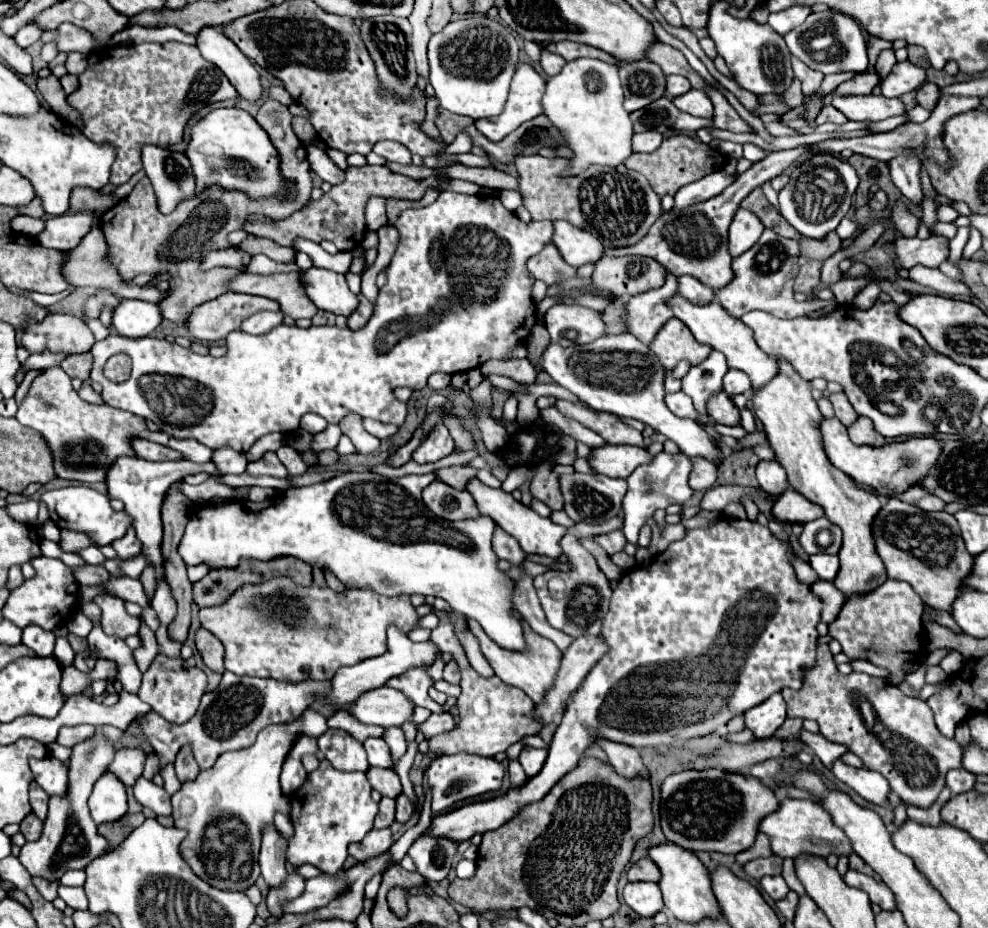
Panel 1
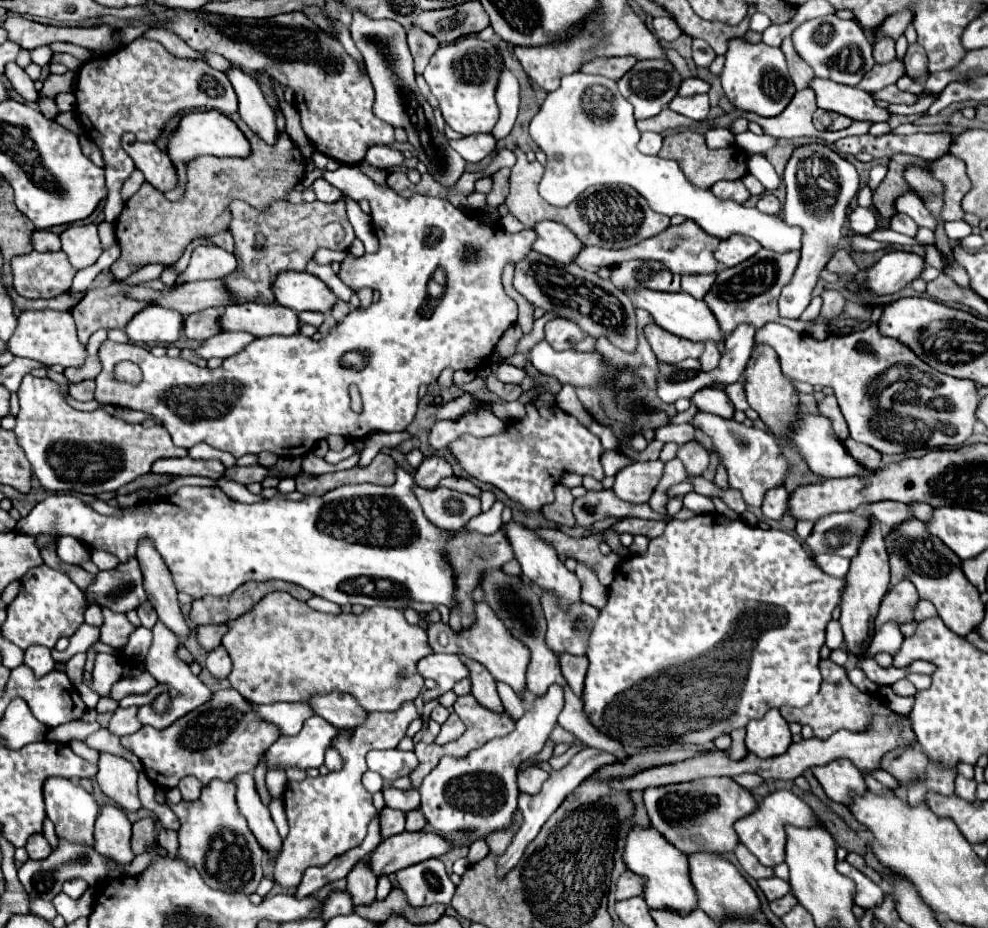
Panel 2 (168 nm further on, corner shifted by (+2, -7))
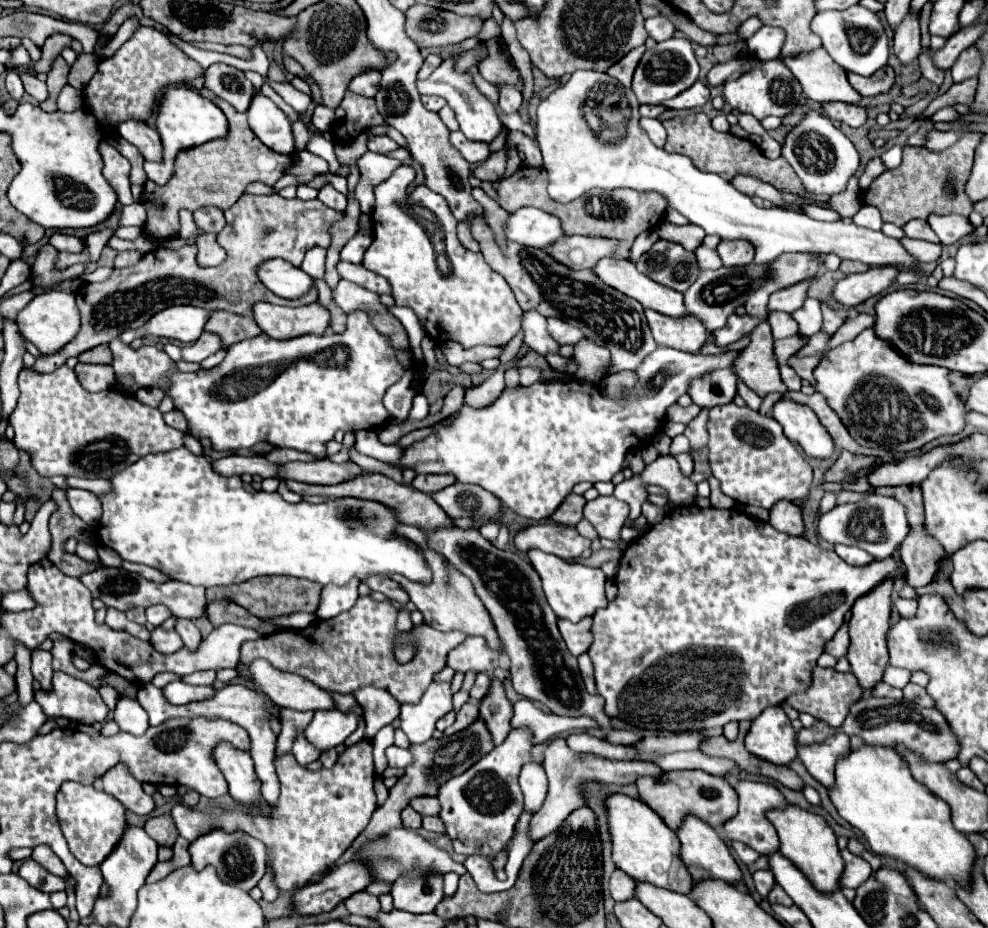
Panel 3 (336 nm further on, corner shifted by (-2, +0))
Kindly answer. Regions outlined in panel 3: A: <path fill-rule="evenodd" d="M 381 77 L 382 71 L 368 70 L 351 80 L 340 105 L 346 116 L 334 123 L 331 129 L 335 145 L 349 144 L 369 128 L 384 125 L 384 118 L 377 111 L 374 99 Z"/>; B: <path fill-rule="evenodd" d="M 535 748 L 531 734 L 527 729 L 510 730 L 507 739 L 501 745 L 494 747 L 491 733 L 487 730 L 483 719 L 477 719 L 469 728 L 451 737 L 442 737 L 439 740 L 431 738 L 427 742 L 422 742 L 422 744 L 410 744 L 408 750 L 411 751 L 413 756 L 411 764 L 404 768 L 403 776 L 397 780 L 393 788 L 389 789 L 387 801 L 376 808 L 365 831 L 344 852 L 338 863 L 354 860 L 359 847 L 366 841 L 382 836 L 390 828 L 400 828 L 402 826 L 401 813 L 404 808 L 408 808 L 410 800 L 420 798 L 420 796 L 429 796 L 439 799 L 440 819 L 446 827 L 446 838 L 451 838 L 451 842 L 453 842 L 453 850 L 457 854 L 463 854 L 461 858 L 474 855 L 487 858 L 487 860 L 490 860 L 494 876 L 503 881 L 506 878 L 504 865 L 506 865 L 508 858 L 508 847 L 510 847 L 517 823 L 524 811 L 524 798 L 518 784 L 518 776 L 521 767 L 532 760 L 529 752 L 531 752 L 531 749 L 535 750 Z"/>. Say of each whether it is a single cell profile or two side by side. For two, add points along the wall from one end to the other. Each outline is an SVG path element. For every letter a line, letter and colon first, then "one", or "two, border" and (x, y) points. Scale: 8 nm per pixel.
A: two, border (347, 89), (360, 95), (373, 98)
B: two, border (493, 746), (462, 773), (447, 779), (439, 787), (437, 796)

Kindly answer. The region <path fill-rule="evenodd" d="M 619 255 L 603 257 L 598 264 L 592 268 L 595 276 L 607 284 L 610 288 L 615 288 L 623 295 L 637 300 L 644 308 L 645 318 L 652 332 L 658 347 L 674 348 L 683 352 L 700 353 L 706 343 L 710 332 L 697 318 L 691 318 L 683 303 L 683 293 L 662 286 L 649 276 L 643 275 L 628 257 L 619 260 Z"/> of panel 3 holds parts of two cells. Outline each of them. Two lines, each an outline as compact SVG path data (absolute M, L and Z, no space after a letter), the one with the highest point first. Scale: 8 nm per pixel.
M618 256L603 257L592 268L595 276L599 280L602 280L603 284L607 284L607 286L615 288L615 290L621 292L623 295L637 300L644 309L660 312L672 319L691 318L690 313L686 310L685 303L683 303L682 292L677 292L676 290L672 290L672 288L667 288L667 286L662 286L662 284L654 282L649 276L643 275L636 267L636 263L632 262L628 257L624 257L625 260L619 260Z
M644 309L644 314L658 347L700 353L710 335L697 318L672 319L651 309Z

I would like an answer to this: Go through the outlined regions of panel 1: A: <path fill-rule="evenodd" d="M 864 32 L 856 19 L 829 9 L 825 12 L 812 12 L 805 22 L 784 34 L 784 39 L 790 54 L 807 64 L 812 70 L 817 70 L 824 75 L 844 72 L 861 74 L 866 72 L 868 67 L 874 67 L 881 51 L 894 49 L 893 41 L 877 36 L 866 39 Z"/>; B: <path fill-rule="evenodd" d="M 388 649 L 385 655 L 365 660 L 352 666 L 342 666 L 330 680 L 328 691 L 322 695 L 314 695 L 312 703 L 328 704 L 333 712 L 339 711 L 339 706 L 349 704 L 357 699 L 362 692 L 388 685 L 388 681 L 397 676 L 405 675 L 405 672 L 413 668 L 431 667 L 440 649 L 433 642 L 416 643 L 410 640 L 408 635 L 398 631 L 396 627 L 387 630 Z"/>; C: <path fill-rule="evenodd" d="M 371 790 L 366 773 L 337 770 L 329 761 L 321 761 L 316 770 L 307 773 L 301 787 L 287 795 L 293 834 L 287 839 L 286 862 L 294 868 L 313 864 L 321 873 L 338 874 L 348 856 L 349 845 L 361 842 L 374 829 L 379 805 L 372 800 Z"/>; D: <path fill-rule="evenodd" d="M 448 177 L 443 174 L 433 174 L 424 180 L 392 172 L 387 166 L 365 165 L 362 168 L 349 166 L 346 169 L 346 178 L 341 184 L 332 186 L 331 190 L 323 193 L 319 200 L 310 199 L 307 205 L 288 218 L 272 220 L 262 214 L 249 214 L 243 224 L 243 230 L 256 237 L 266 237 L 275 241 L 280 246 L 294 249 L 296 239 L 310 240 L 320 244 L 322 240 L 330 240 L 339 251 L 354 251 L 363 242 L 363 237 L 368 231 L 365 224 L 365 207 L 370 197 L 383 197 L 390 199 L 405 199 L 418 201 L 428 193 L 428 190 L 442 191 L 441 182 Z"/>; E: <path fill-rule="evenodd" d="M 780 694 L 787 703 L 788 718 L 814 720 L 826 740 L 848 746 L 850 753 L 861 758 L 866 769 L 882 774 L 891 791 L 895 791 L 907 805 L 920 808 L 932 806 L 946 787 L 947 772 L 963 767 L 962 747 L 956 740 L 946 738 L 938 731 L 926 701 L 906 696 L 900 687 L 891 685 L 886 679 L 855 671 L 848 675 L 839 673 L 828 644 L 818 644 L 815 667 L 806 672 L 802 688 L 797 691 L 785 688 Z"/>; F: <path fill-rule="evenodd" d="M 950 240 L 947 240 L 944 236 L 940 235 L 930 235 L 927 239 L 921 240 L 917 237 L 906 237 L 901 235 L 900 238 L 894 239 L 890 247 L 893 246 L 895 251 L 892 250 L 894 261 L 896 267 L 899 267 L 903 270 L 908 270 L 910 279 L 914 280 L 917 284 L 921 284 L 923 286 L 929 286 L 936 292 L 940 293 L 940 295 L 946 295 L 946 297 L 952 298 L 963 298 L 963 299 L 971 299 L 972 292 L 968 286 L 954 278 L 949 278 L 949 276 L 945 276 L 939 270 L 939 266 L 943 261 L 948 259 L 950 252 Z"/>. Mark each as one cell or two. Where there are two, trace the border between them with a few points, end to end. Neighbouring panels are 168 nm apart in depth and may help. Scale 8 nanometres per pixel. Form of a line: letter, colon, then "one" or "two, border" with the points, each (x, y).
A: two, border (866, 39), (865, 47), (870, 66)
B: one
C: one
D: one
E: one
F: two, border (938, 267), (914, 266), (908, 270)

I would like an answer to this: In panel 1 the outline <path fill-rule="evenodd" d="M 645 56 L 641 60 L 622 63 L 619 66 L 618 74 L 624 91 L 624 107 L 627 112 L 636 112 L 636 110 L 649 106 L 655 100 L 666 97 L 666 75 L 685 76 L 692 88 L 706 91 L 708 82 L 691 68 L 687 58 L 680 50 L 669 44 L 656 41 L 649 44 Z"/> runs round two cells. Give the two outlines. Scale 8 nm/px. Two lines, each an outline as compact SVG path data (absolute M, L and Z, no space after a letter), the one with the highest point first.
M656 41L649 44L645 56L648 58L648 61L653 61L659 65L665 75L685 76L692 88L706 91L708 82L691 68L687 58L685 58L680 50L673 48L669 44Z
M647 57L622 63L618 74L627 112L636 112L666 97L666 75L659 65L648 61Z

